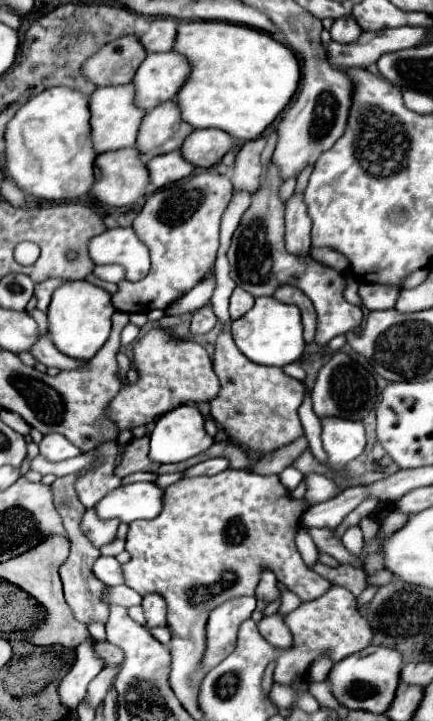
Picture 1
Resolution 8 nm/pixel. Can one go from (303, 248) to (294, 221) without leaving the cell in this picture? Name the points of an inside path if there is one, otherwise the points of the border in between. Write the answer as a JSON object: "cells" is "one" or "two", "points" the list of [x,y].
{"cells":"one","points":[[301,235]]}

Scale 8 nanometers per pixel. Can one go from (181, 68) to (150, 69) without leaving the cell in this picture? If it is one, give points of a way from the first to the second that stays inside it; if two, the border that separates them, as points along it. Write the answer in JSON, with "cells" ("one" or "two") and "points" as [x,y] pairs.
{"cells":"one","points":[[165,61]]}

